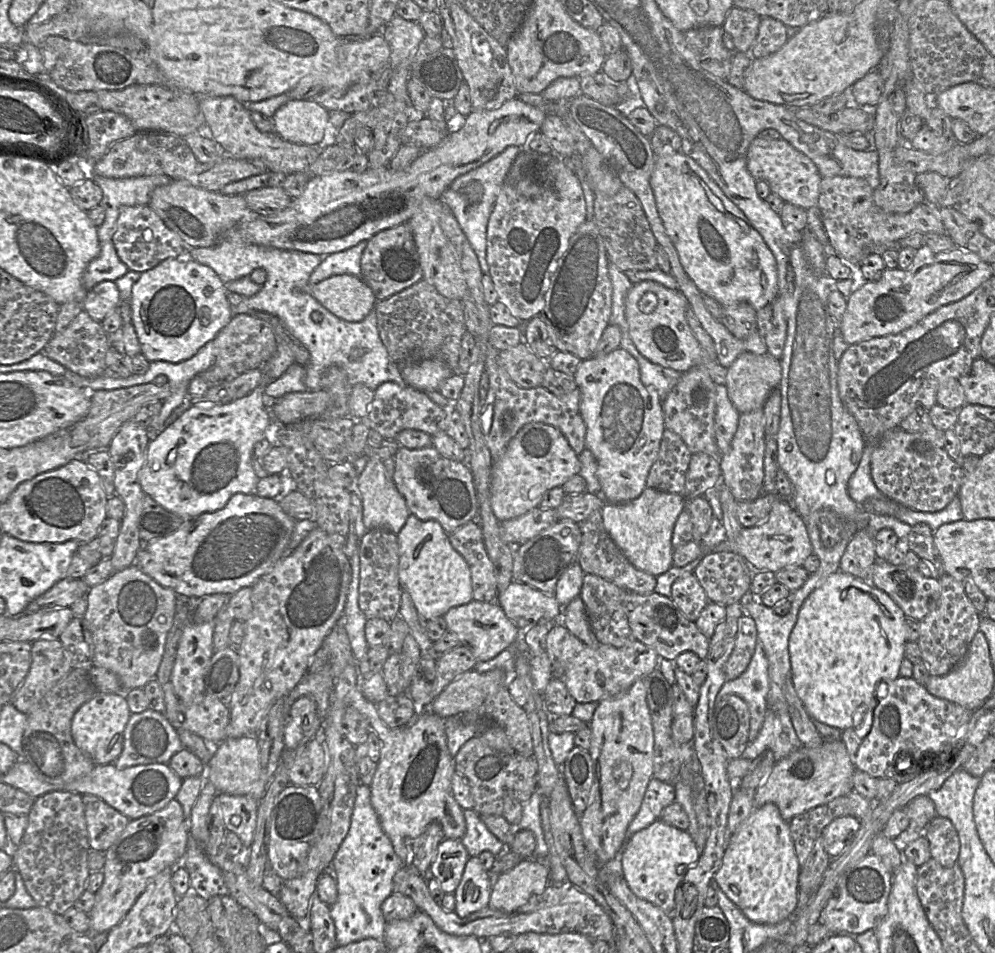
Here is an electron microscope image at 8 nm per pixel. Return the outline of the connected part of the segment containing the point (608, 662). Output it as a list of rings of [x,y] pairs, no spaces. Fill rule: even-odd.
[[[555,623],[546,637],[546,650],[552,678],[563,682],[577,703],[599,702],[619,697],[638,679],[644,678],[658,667],[657,652],[634,640],[623,647],[599,643],[590,647],[571,634],[562,623]]]

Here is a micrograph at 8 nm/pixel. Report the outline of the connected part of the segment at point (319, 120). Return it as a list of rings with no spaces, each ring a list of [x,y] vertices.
[[[289,100],[271,120],[274,133],[292,143],[314,145],[328,137],[329,111],[311,100]]]

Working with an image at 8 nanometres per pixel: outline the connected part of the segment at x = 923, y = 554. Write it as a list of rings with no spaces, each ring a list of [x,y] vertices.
[[[919,523],[912,527],[907,544],[910,550],[931,564],[933,578],[940,578],[945,574],[943,561],[933,541],[932,529],[925,523]]]

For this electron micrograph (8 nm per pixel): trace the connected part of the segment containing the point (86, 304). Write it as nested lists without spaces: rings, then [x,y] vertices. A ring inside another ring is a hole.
[[[102,281],[90,289],[83,301],[83,310],[97,322],[102,322],[121,303],[114,281]]]

